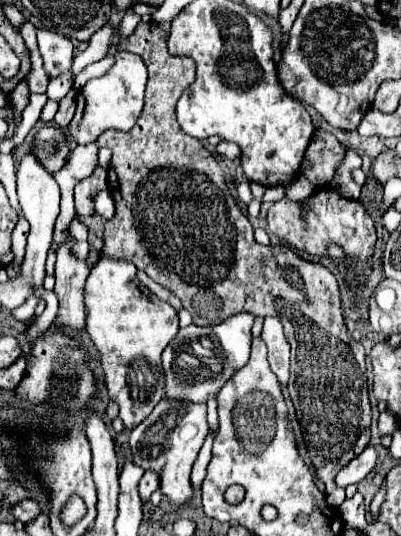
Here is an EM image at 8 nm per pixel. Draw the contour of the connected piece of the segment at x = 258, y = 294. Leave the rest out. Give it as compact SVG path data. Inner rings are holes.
M139 22L135 32L119 42L119 50L129 50L143 58L149 70L149 82L139 122L129 132L107 130L97 138L99 146L107 146L113 152L109 166L109 192L115 200L115 216L105 224L103 254L109 258L133 260L139 270L143 270L157 284L171 290L183 302L183 308L191 312L195 326L215 326L239 312L251 312L263 318L277 316L281 320L285 338L291 344L291 376L287 384L289 396L293 400L303 432L303 442L315 466L315 474L325 484L327 504L337 509L346 494L344 488L335 486L335 476L359 452L365 450L369 444L371 424L371 404L365 378L365 348L347 334L337 280L325 266L299 258L289 246L261 246L253 240L253 226L247 216L243 216L237 200L229 194L221 166L199 140L187 136L179 128L175 104L183 90L195 82L195 62L187 56L171 56L167 52L167 34L163 26Z

